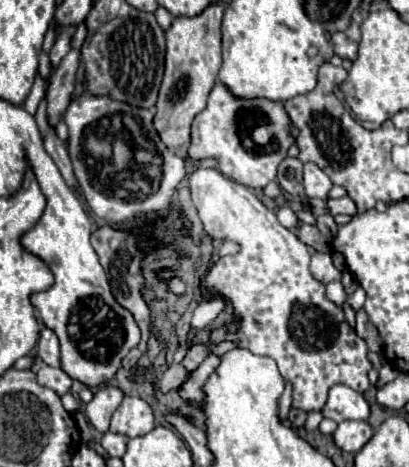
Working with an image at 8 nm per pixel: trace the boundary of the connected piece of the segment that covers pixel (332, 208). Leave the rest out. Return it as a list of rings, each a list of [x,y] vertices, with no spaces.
[[[348,196],[338,198],[338,200],[330,198],[330,200],[326,202],[326,208],[328,208],[328,212],[330,212],[332,216],[336,216],[336,214],[354,214],[354,212],[356,212],[356,206],[354,206],[354,202],[352,202]]]

